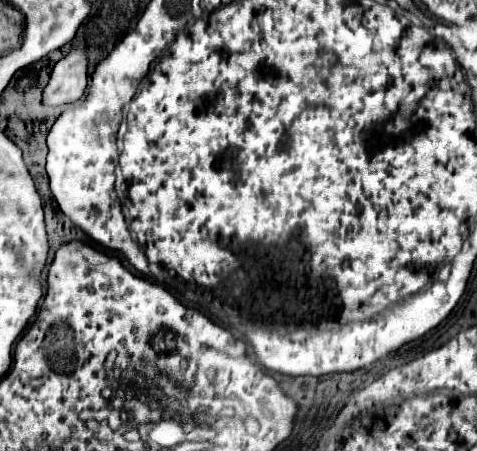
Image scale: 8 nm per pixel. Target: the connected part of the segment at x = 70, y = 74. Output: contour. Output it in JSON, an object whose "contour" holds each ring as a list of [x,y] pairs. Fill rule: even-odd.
{"contour":[[[71,51],[55,63],[49,83],[43,89],[43,105],[59,107],[75,103],[83,97],[87,87],[87,55],[85,51]]]}

